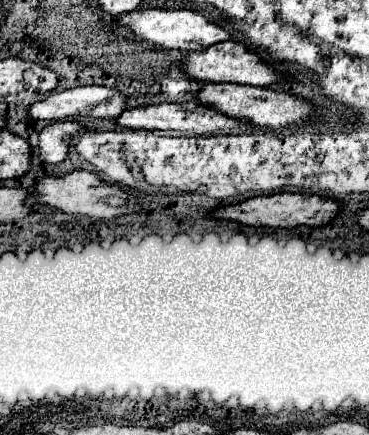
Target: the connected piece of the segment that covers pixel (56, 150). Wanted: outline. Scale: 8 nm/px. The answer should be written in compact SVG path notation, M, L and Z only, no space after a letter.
M77 120L53 122L53 124L45 126L43 132L39 134L39 148L41 148L39 156L41 156L41 160L49 162L49 164L63 162L67 152L69 152L71 140L83 132L85 132L85 126Z

